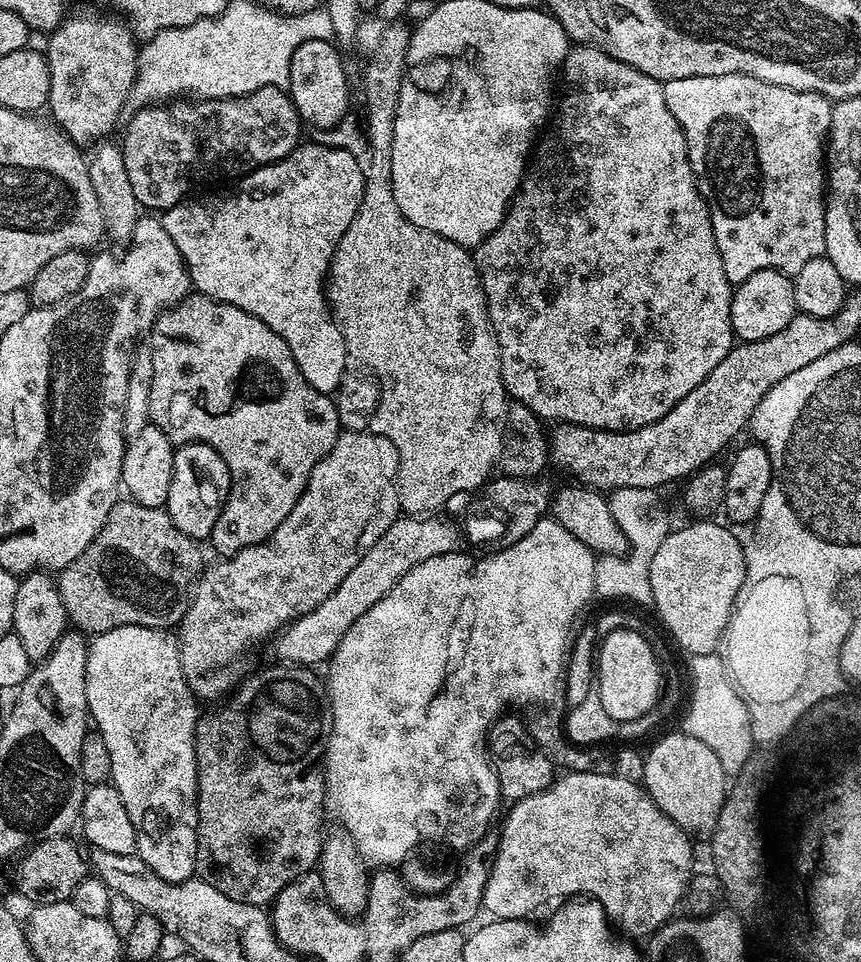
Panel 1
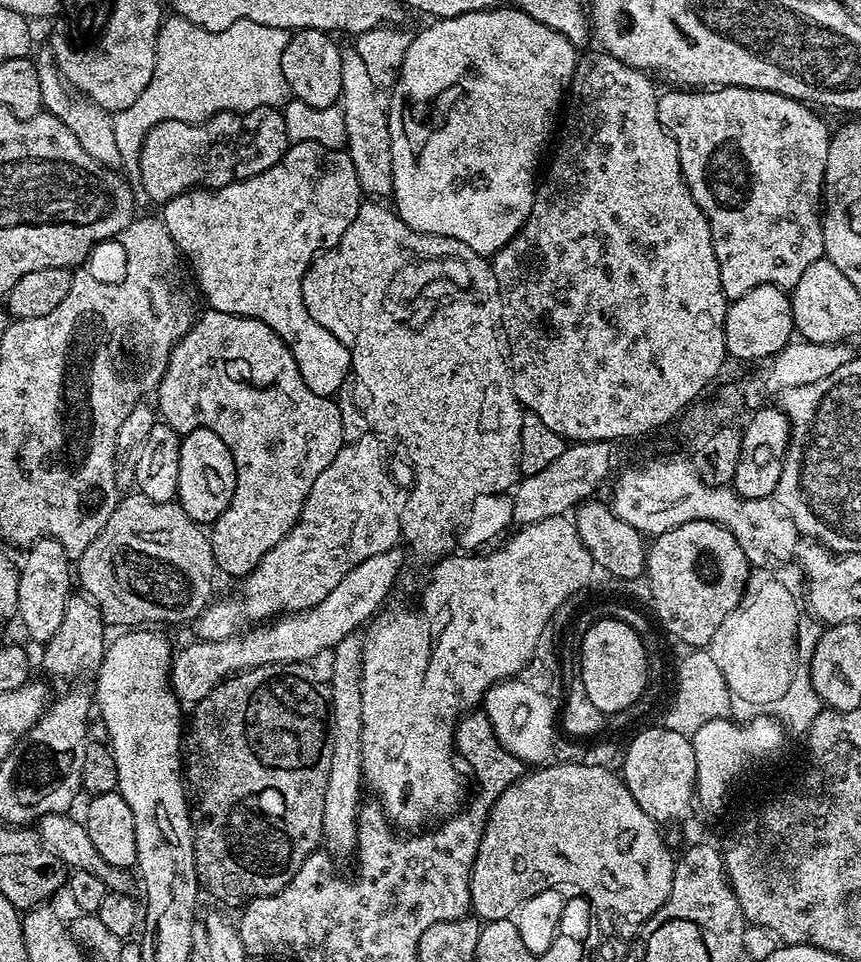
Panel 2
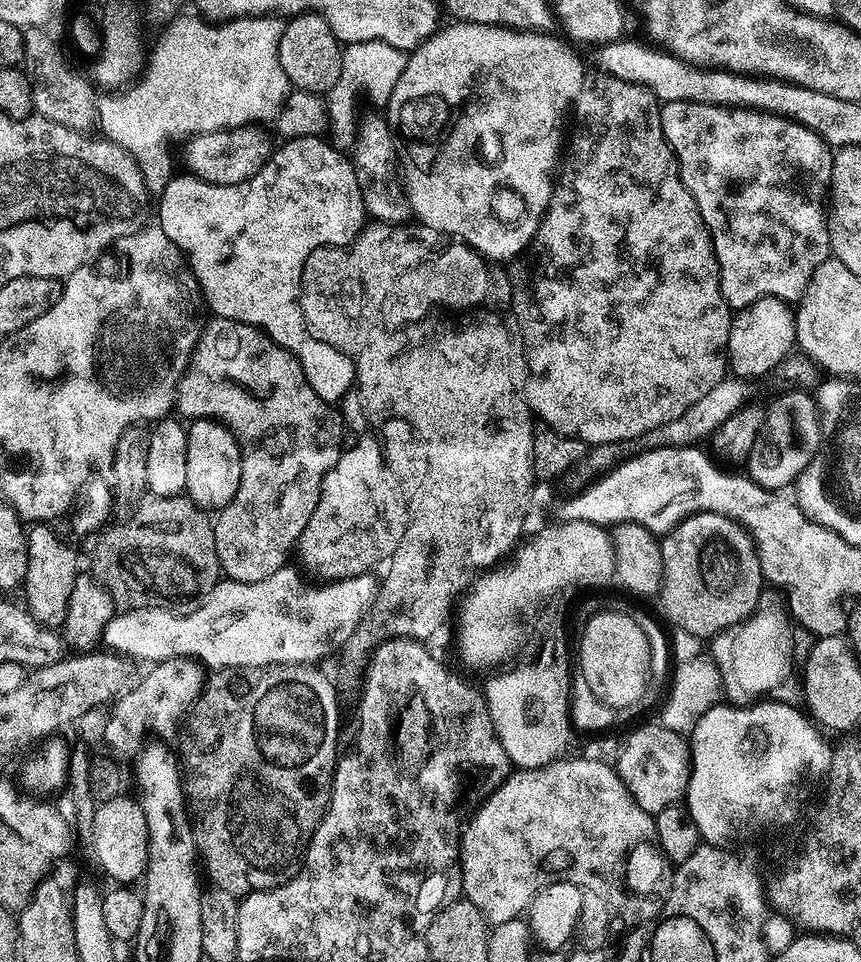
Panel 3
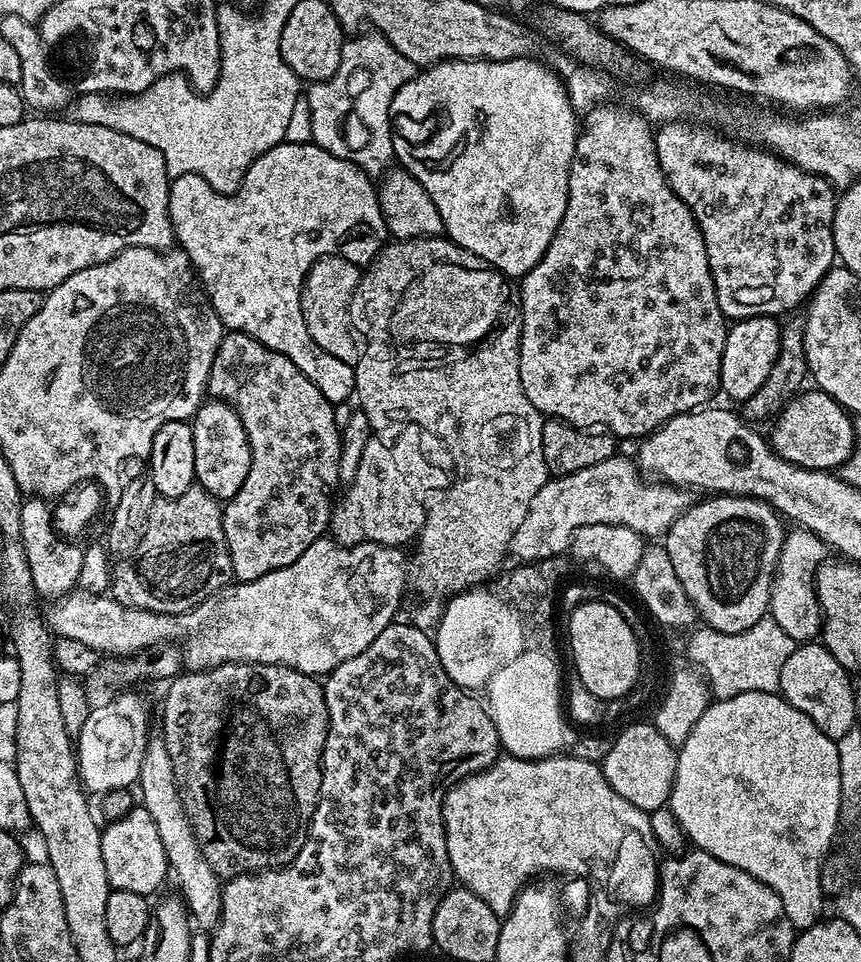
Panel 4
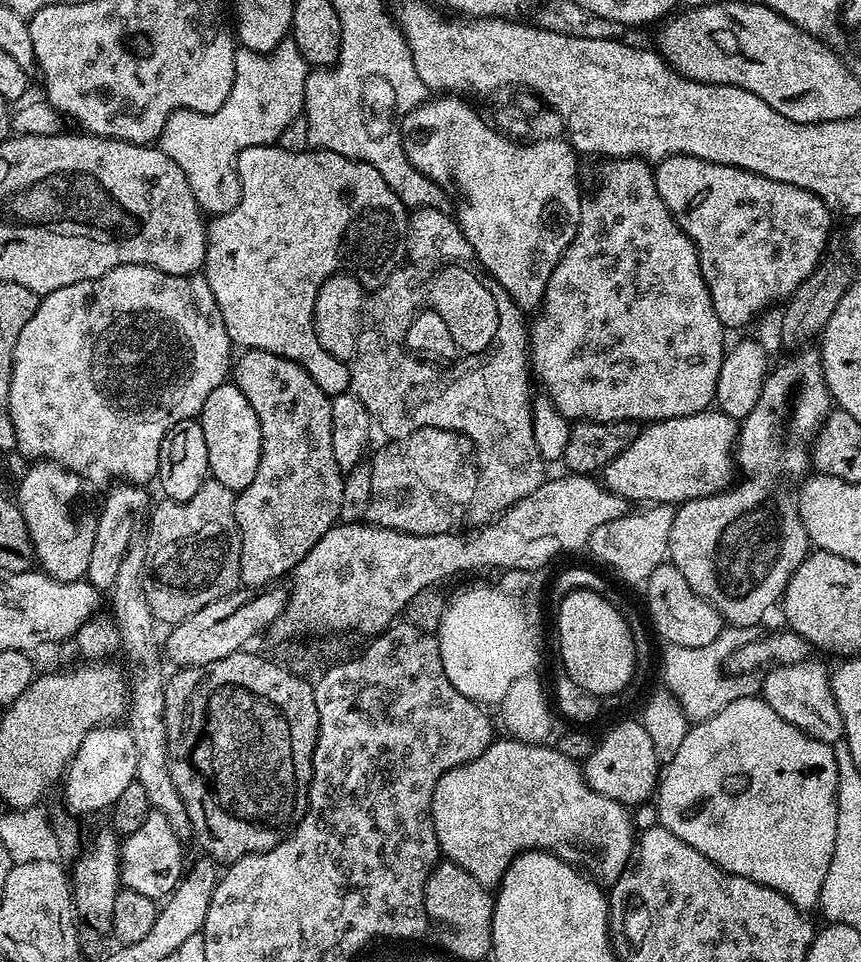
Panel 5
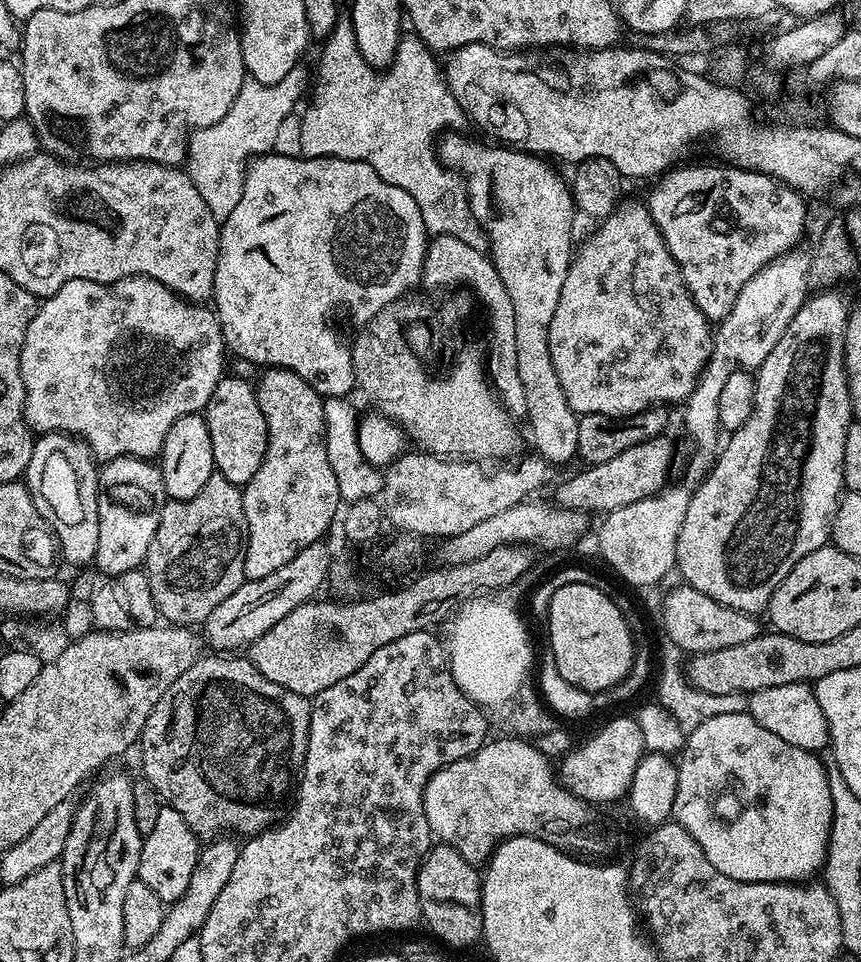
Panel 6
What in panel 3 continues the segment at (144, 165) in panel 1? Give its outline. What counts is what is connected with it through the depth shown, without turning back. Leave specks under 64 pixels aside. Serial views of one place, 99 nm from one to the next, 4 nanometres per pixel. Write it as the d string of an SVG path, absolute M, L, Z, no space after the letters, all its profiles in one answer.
M260 126L226 128L223 132L201 132L199 136L191 137L184 150L187 171L211 184L241 184L243 180L249 180L262 170L274 151L274 143L262 129Z

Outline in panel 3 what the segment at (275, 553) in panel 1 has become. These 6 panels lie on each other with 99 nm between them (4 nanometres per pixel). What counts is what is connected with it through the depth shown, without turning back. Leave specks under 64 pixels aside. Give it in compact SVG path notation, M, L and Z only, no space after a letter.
M362 436L352 448L344 448L338 462L324 476L320 501L314 506L314 514L310 514L310 522L300 536L298 553L300 560L312 572L324 576L325 581L347 580L350 576L363 576L375 564L383 565L398 550L402 542L405 517L398 510L394 485L384 465L376 444Z

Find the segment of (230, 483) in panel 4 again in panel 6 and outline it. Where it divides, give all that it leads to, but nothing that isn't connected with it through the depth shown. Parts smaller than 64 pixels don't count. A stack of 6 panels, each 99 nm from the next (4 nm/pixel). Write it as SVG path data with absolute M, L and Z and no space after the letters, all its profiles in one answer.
M221 376L202 415L210 430L215 471L237 486L248 484L250 478L258 474L268 445L266 418L262 414L262 406L258 406L255 387L251 383L247 384L240 376Z

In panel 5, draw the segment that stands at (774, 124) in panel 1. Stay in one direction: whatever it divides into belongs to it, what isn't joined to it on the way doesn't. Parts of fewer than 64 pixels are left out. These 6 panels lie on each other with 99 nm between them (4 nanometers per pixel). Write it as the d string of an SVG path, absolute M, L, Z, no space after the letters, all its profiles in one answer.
M667 156L655 165L654 171L658 194L666 202L668 213L694 242L714 314L718 314L725 329L750 323L763 308L771 306L772 300L787 301L793 290L816 269L816 263L824 259L834 213L810 190L729 164L706 162L697 156Z

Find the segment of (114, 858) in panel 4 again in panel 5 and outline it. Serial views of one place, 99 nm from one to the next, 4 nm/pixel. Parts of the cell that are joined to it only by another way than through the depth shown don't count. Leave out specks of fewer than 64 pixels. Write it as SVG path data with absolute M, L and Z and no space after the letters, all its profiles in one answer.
M150 811L138 830L123 837L120 845L119 883L157 902L171 896L186 871L180 840L181 837L170 826L166 814Z

